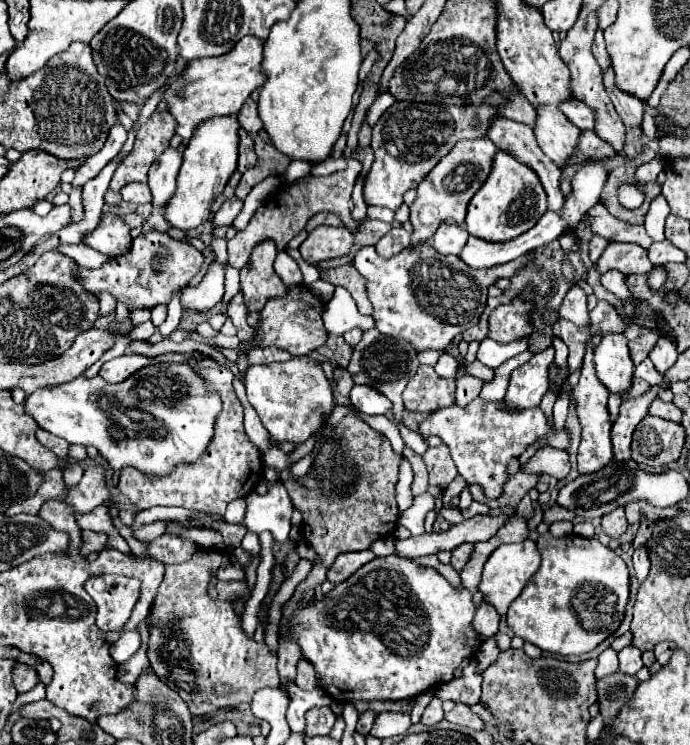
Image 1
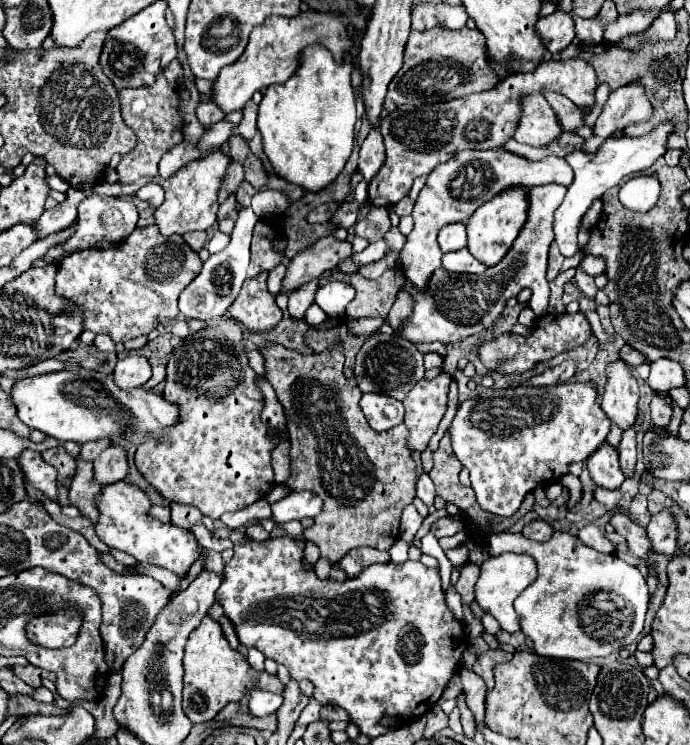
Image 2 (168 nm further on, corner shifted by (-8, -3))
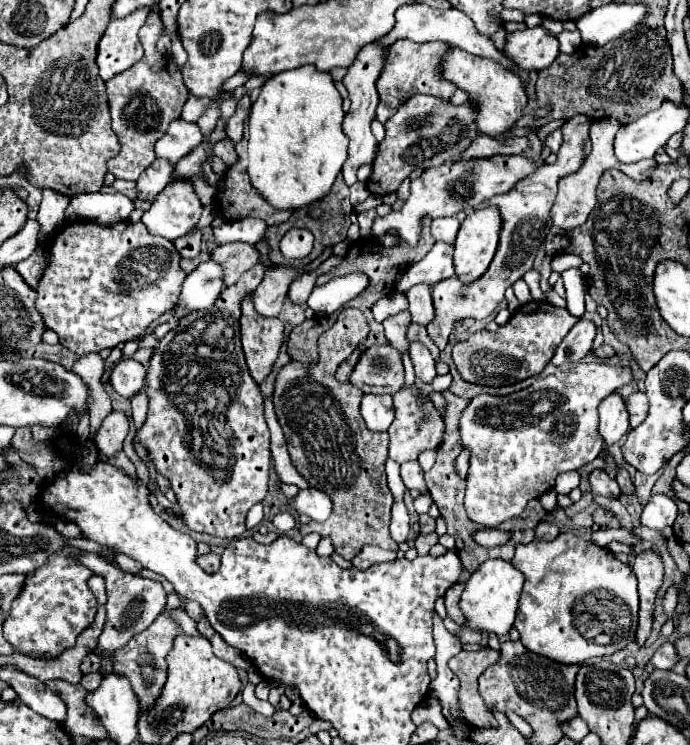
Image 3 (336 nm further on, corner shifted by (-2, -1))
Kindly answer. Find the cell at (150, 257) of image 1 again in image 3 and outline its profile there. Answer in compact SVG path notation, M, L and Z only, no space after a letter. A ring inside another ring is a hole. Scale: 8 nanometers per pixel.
M93 222L65 224L53 236L49 254L49 266L37 288L37 310L43 314L47 328L61 336L61 344L79 356L115 348L139 336L153 320L173 308L177 292L181 292L181 284L187 276L179 266L181 256L173 242L149 234L143 222L117 222L113 226L99 226Z

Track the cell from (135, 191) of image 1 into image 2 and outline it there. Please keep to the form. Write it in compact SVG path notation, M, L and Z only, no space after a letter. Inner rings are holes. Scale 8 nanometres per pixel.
M149 182L147 186L143 186L143 188L137 192L137 198L149 202L151 208L157 208L157 206L163 202L163 188L161 188L157 182Z

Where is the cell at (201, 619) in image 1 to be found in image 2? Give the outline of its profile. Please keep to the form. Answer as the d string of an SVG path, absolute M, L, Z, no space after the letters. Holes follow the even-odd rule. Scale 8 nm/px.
M205 616L201 624L191 632L185 656L183 656L183 712L187 712L187 718L191 718L193 724L201 724L207 720L213 720L215 714L229 702L239 702L251 688L263 688L271 690L275 694L283 692L283 684L277 676L269 676L267 672L257 672L249 666L249 662L235 650L229 648L221 626Z

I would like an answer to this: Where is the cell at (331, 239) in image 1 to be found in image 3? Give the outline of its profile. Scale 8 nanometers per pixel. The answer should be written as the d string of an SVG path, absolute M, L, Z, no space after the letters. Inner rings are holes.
M271 266L263 282L253 292L253 304L261 316L279 316L289 286L307 270L307 266Z

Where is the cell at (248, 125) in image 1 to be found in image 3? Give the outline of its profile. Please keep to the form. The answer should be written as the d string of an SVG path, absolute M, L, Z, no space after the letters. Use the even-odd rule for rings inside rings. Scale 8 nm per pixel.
M245 94L239 102L237 102L237 110L235 114L231 116L231 120L227 122L225 126L225 132L227 132L227 138L231 138L233 142L239 142L243 138L243 126L245 126L245 120L249 116L249 108L251 108L251 100L249 96Z

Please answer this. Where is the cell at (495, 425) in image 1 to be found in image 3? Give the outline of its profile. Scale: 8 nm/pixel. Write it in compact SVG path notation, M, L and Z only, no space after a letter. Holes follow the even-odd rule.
M577 364L567 372L557 372L547 378L539 378L529 388L523 388L507 396L475 396L461 412L459 420L461 448L471 452L465 494L465 510L469 518L481 526L495 528L501 522L519 516L529 500L539 498L541 494L551 490L559 474L577 470L579 466L595 460L603 450L597 406L605 396L609 396L609 392L619 390L631 380L631 370L621 366Z

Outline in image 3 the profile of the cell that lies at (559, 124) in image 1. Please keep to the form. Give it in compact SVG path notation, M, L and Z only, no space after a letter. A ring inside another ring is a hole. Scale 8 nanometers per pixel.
M451 48L449 56L445 56L443 60L443 76L447 76L447 80L455 82L459 88L467 90L469 98L477 102L477 110L479 110L477 126L483 134L505 136L517 126L519 118L523 116L523 110L527 106L523 80L517 74L503 68L501 64L463 52L461 48Z

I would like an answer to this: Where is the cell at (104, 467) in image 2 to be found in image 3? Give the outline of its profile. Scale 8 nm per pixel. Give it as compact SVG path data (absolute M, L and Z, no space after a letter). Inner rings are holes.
M111 412L105 420L101 430L95 436L95 446L101 454L101 460L113 458L117 452L123 450L123 440L129 432L129 418L123 412Z

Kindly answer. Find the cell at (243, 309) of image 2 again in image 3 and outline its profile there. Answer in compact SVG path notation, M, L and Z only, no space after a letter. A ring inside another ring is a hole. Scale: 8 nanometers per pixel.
M253 294L241 300L241 344L251 376L261 384L269 374L283 344L283 324L279 318L265 318L253 306Z

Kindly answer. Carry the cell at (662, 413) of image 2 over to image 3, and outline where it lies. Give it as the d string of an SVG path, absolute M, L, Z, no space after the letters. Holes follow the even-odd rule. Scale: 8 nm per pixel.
M637 392L633 394L627 402L627 410L629 410L629 416L631 416L631 426L639 426L641 422L645 422L647 414L649 414L649 400L643 392Z

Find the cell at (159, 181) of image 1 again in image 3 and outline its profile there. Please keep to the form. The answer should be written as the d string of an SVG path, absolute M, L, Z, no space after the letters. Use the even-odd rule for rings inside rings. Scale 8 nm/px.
M177 118L173 120L173 124L169 124L165 136L157 140L155 154L157 158L165 158L171 162L171 166L175 166L183 156L193 152L201 144L201 140L203 136L197 124Z

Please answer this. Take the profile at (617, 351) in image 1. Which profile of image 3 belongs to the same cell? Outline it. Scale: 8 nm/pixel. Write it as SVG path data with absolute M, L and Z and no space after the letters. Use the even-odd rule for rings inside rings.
M613 392L601 400L599 420L599 434L607 446L619 442L621 436L629 430L629 412L619 392Z

